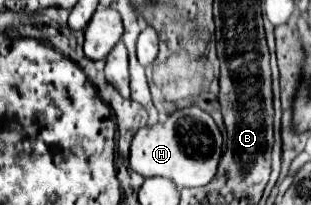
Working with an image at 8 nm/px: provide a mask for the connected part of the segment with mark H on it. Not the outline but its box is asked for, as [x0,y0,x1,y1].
[129,105,221,189]

